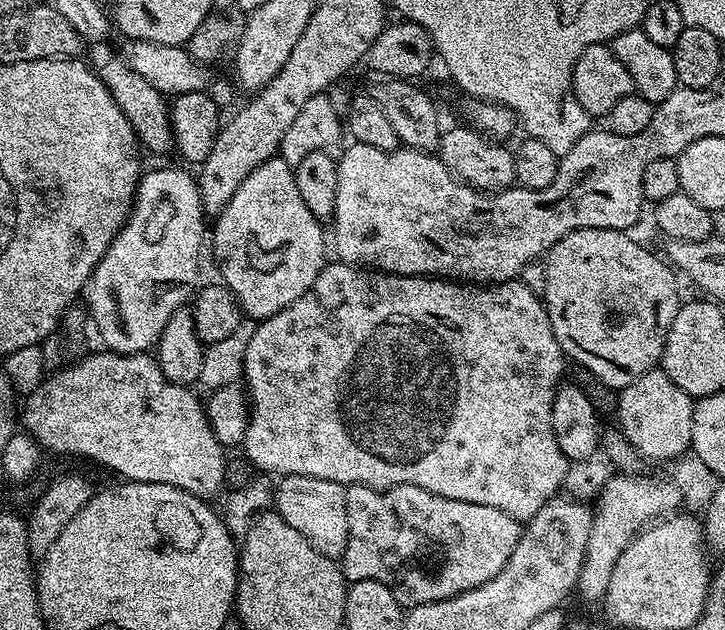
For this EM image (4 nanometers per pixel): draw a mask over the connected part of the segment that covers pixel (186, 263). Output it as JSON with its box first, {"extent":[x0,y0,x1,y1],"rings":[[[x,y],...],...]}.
{"extent":[86,167,206,354],"rings":[[[183,167],[180,168],[156,168],[153,172],[145,171],[140,177],[140,183],[136,186],[136,199],[132,201],[132,211],[128,213],[128,220],[120,228],[120,232],[114,238],[114,242],[110,242],[110,246],[106,250],[106,254],[98,262],[98,266],[94,270],[92,279],[88,281],[86,289],[86,297],[88,296],[88,304],[86,303],[86,312],[90,317],[90,324],[96,327],[96,332],[100,335],[100,340],[105,349],[109,352],[117,352],[118,354],[134,354],[135,352],[148,352],[155,349],[156,343],[160,341],[162,330],[166,330],[166,322],[170,322],[170,314],[174,314],[174,310],[185,307],[193,299],[194,293],[197,291],[198,283],[196,279],[200,276],[200,247],[206,244],[206,228],[204,232],[204,223],[206,217],[204,207],[200,201],[200,185],[197,177],[192,176]]]}

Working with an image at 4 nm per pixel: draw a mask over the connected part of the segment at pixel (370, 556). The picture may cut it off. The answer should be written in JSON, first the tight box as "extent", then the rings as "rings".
{"extent":[339,484,522,606],"rings":[[[353,484],[346,491],[346,526],[348,527],[348,537],[346,538],[346,550],[339,561],[341,572],[344,573],[345,581],[357,584],[358,582],[370,582],[377,580],[398,598],[402,606],[415,606],[417,604],[429,604],[435,600],[449,600],[463,592],[474,590],[490,578],[494,578],[506,566],[510,554],[514,554],[514,546],[518,546],[520,533],[522,531],[521,521],[515,520],[510,514],[502,510],[494,510],[494,506],[478,506],[474,502],[458,502],[454,498],[442,498],[438,494],[430,494],[430,490],[422,490],[418,486],[409,484],[398,484],[394,488],[367,488],[365,484]]]}

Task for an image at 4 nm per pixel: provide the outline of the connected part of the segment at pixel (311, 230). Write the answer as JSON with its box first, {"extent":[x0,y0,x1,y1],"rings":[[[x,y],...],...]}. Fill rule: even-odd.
{"extent":[210,158,326,318],"rings":[[[273,158],[267,160],[262,162],[262,166],[258,166],[253,170],[246,178],[246,182],[242,182],[242,186],[238,186],[238,190],[234,190],[234,198],[230,198],[230,202],[226,202],[226,206],[220,211],[219,216],[215,217],[214,224],[216,224],[216,229],[213,232],[211,229],[210,232],[210,248],[212,244],[212,252],[216,255],[216,264],[220,267],[219,279],[232,291],[234,298],[240,303],[240,311],[245,317],[263,318],[278,314],[278,310],[290,306],[290,302],[302,298],[306,294],[306,290],[310,290],[310,286],[314,286],[314,278],[318,278],[318,274],[326,263],[326,257],[324,257],[325,229],[324,232],[320,229],[323,228],[321,221],[317,220],[314,214],[310,214],[310,210],[306,207],[306,202],[302,202],[302,194],[298,194],[294,168],[287,164],[284,159]]]}

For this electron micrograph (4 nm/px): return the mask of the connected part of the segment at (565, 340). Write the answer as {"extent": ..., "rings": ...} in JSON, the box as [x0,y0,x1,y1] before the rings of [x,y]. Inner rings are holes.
{"extent":[542,229,682,390],"rings":[[[618,229],[574,230],[558,241],[543,261],[546,286],[542,299],[558,346],[569,361],[577,360],[587,375],[617,390],[630,386],[661,363],[670,322],[682,303],[676,289],[677,273],[630,235]]]}

